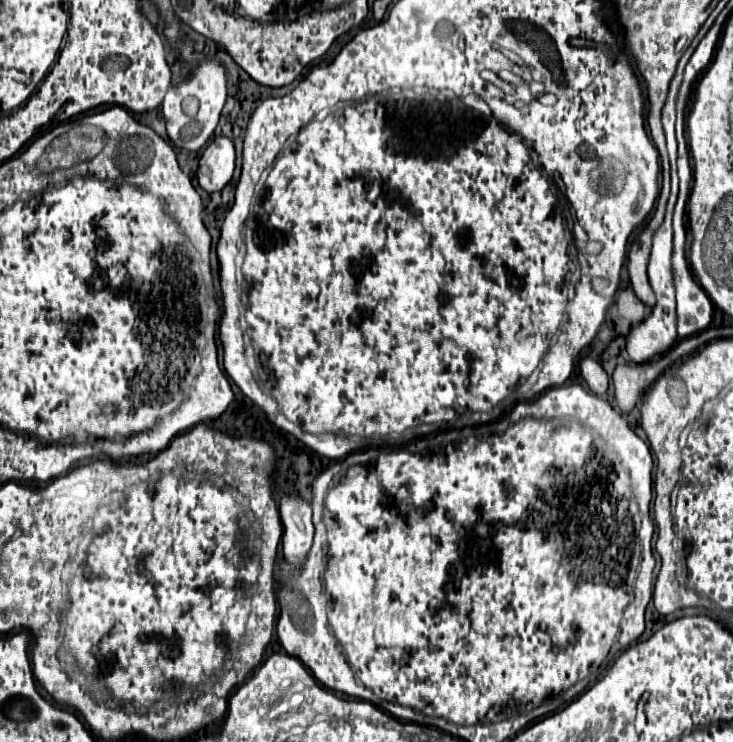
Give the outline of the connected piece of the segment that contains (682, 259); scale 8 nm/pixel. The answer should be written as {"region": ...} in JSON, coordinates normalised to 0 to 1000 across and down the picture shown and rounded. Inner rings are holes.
{"region":[[[925,212],[925,239],[926,259],[918,288],[918,338],[917,338],[917,371],[920,371],[920,389],[922,389],[922,441],[925,441],[925,451],[928,457],[936,457],[939,451],[955,449],[966,441],[966,435],[971,433],[971,406],[969,400],[960,395],[960,389],[947,379],[939,352],[936,352],[936,306],[933,299],[936,272],[941,263],[941,247],[944,247],[944,230],[941,230],[941,214],[928,214]]]}

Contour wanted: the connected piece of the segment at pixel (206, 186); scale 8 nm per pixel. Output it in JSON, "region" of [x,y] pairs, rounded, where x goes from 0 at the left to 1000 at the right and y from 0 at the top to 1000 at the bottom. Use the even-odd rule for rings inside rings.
{"region":[[[306,182],[292,185],[273,212],[273,225],[267,233],[273,252],[284,260],[308,252],[317,241],[319,220],[322,220],[322,201],[317,187]]]}

